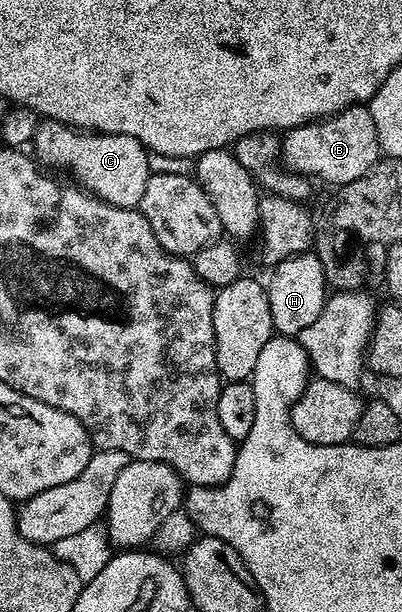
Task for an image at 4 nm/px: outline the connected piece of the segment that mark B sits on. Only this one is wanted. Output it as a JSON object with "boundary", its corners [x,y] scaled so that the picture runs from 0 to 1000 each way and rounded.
{"boundary":[[[908,172],[866,175],[806,194],[726,208],[706,216],[694,255],[711,279],[761,289],[791,286],[803,297],[831,302],[863,301],[903,289],[948,258],[943,217],[933,217],[933,198],[923,198],[923,185]]]}

